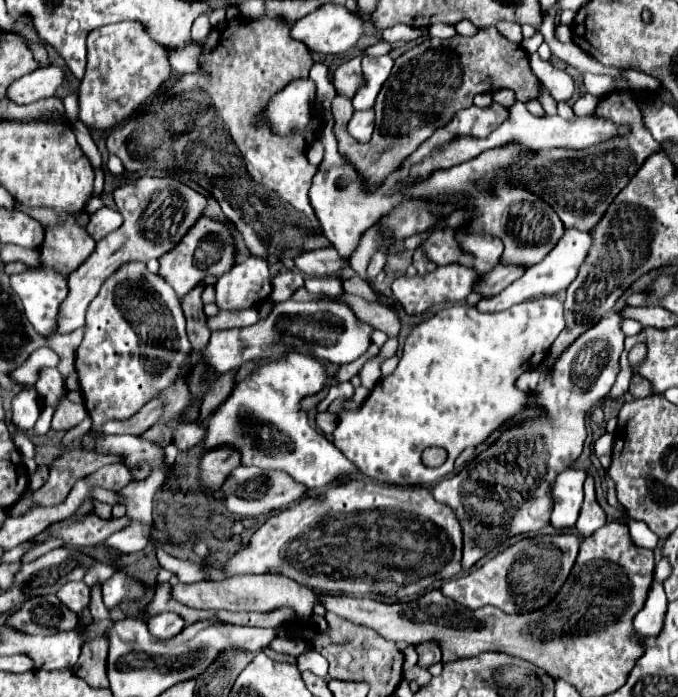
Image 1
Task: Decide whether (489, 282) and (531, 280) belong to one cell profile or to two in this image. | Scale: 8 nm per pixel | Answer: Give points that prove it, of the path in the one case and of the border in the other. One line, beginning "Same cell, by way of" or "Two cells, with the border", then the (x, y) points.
Two cells, with the border (484, 296), (497, 295), (510, 283), (519, 279), (525, 273), (525, 269)

